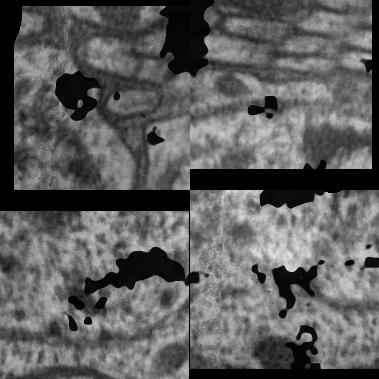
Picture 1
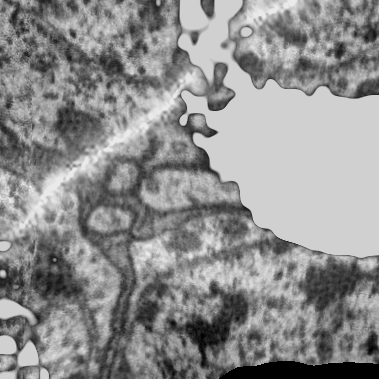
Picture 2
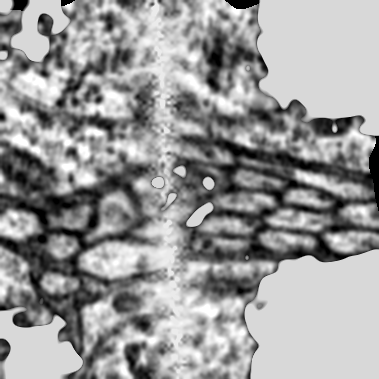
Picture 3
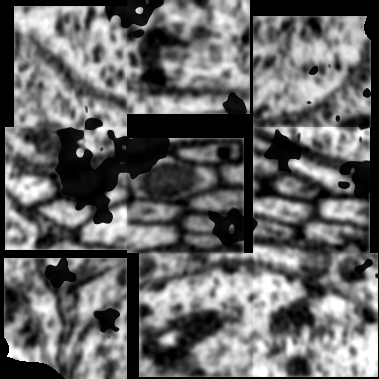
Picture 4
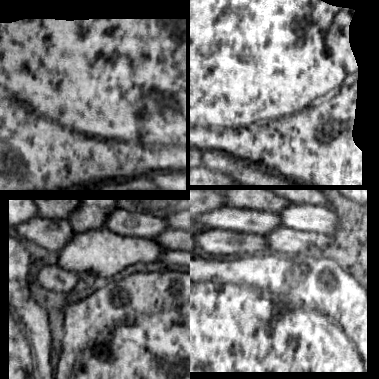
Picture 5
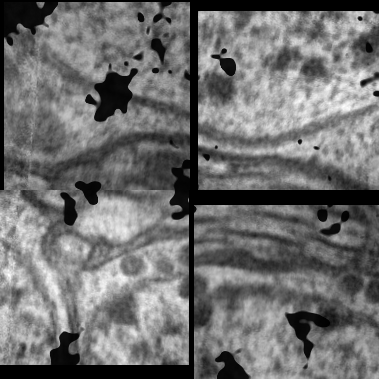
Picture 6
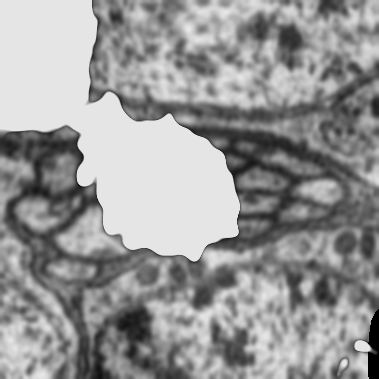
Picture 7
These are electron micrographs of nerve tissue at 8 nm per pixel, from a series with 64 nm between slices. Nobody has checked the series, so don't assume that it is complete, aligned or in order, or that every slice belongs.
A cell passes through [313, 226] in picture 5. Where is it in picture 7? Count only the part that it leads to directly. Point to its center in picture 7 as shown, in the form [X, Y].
[328, 192]

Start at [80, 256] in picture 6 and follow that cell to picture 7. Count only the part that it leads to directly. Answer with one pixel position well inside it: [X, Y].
[70, 269]

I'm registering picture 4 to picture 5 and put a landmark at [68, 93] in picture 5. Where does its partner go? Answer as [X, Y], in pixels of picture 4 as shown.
[95, 56]

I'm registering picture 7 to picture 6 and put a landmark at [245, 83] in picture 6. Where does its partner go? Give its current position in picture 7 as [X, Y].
[226, 55]

